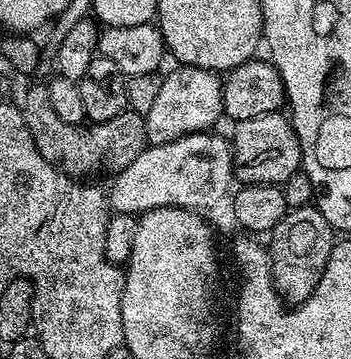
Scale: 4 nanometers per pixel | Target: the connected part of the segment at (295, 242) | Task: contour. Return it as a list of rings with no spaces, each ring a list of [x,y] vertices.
[[[303,206],[288,213],[271,230],[267,250],[271,267],[271,280],[284,302],[296,305],[313,293],[324,274],[325,263],[335,242],[335,231],[315,206]]]

